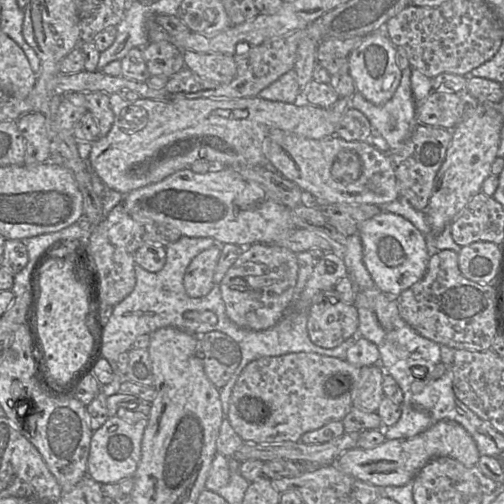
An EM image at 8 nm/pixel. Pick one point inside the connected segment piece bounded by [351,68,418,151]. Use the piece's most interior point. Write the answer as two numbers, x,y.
395,121

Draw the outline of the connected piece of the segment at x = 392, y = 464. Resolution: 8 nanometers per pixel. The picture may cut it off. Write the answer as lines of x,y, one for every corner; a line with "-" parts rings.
441,420
412,438
387,439
373,449
349,449
341,454
332,465
376,487
403,486
411,482
431,459
440,456
453,458
471,468
477,465
481,455
476,442
463,426
455,421

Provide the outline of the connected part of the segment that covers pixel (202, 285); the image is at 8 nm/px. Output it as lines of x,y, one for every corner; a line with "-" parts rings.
220,246
199,253
189,264
183,278
186,294
191,298
206,296
214,287
214,273
220,257

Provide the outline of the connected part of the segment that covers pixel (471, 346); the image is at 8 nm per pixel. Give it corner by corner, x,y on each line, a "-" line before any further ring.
452,250
434,252
423,278
397,297
401,318
423,337
440,345
470,351
491,350
497,333
497,294
491,285
465,278

